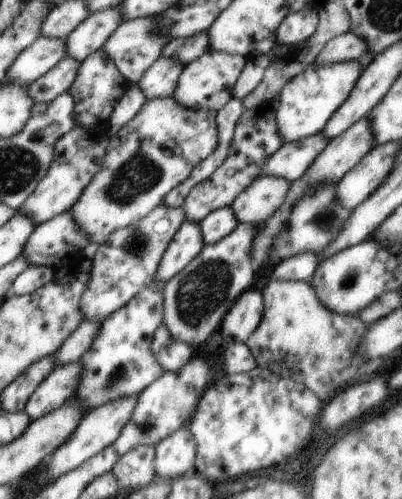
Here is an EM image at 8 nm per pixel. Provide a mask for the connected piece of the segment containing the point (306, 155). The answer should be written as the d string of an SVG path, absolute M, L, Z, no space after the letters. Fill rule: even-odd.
M321 133L300 139L298 142L283 142L263 166L260 177L273 175L289 182L298 180L328 143L329 139L325 139Z

